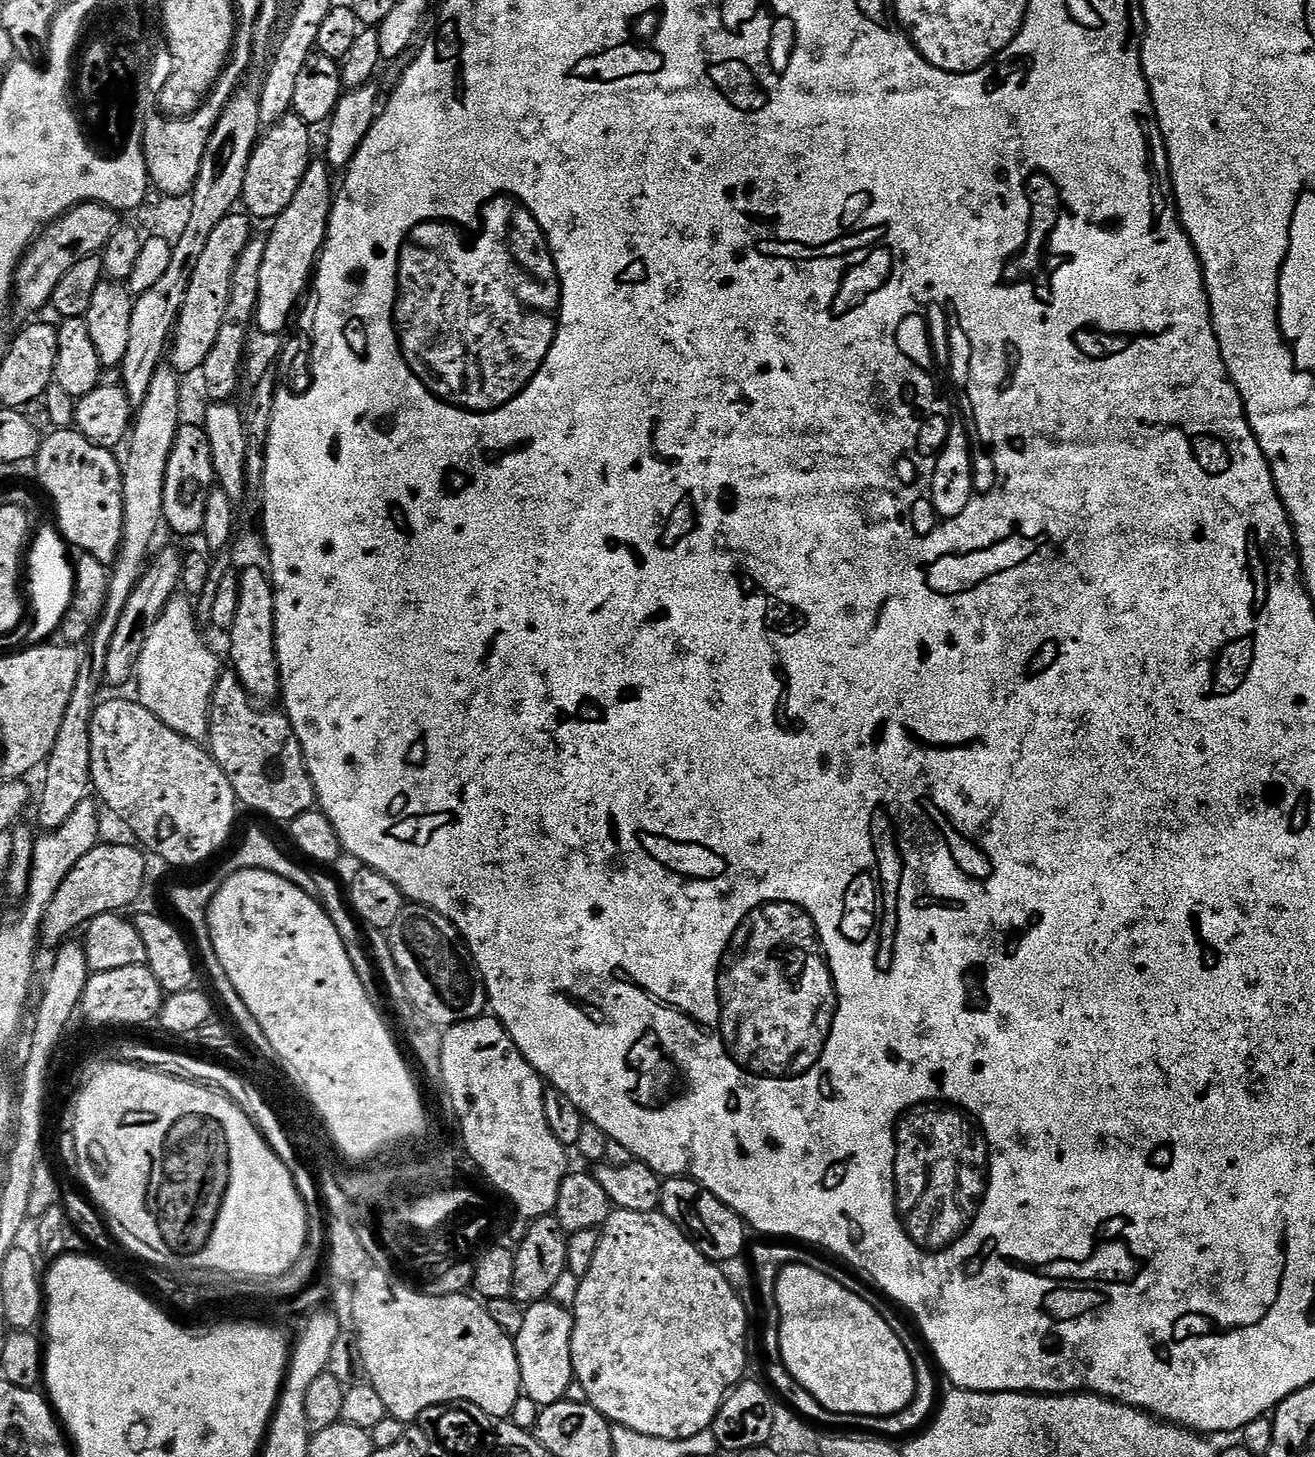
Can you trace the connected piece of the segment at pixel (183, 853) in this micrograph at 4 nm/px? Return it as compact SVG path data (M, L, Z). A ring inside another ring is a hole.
M135 699L106 700L97 703L94 714L92 715L92 721L90 722L90 774L92 775L92 788L98 797L99 803L105 809L108 807L114 815L121 816L124 819L125 826L141 840L139 843L149 853L152 852L161 855L168 865L176 867L177 864L180 868L192 868L195 864L200 864L203 860L210 859L227 842L228 835L231 834L232 827L236 824L238 801L234 790L230 786L230 778L222 770L222 766L218 766L218 762L213 758L211 751L207 747L201 746L197 741L184 737L180 733L176 733L170 726L164 725L146 706L140 704Z

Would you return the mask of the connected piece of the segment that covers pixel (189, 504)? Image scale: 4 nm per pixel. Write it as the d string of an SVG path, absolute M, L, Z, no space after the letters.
M181 424L176 431L170 462L166 462L164 483L164 519L180 536L203 533L206 522L206 502L216 484L216 471L210 454L210 438L200 426Z

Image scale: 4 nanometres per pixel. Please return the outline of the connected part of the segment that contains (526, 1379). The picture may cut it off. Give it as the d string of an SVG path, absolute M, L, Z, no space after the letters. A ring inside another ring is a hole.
M551 1299L540 1300L525 1307L522 1330L514 1338L523 1395L541 1408L565 1399L569 1395L568 1387L573 1387L572 1318L569 1309L553 1304Z

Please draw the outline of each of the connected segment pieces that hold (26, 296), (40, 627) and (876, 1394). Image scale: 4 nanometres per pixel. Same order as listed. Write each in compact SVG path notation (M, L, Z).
M89 202L76 205L59 220L53 220L47 225L28 245L28 251L16 267L12 286L15 311L16 308L20 312L40 312L43 308L47 309L54 294L54 286L62 282L66 270L82 262L82 258L103 252L106 242L110 242L110 234L121 227L120 216L119 211Z
M50 524L37 529L29 547L26 558L26 566L30 568L30 602L34 604L36 616L34 626L30 632L29 640L37 644L49 639L59 629L61 618L65 616L66 610L73 598L73 586L75 584L75 567L71 559L65 555L68 551L67 543L60 535L59 529Z
M811 1263L787 1264L780 1271L776 1278L775 1298L780 1315L780 1354L778 1359L784 1363L784 1369L826 1410L837 1412L843 1416L894 1416L898 1410L902 1410L908 1405L910 1398L914 1398L916 1379L914 1378L914 1366L910 1354L900 1335L887 1324L882 1318L882 1314L878 1314L878 1310L874 1310L874 1306L870 1302L866 1302L858 1293L852 1291L847 1283L840 1283L844 1282L835 1276L829 1276L828 1273L813 1268Z

